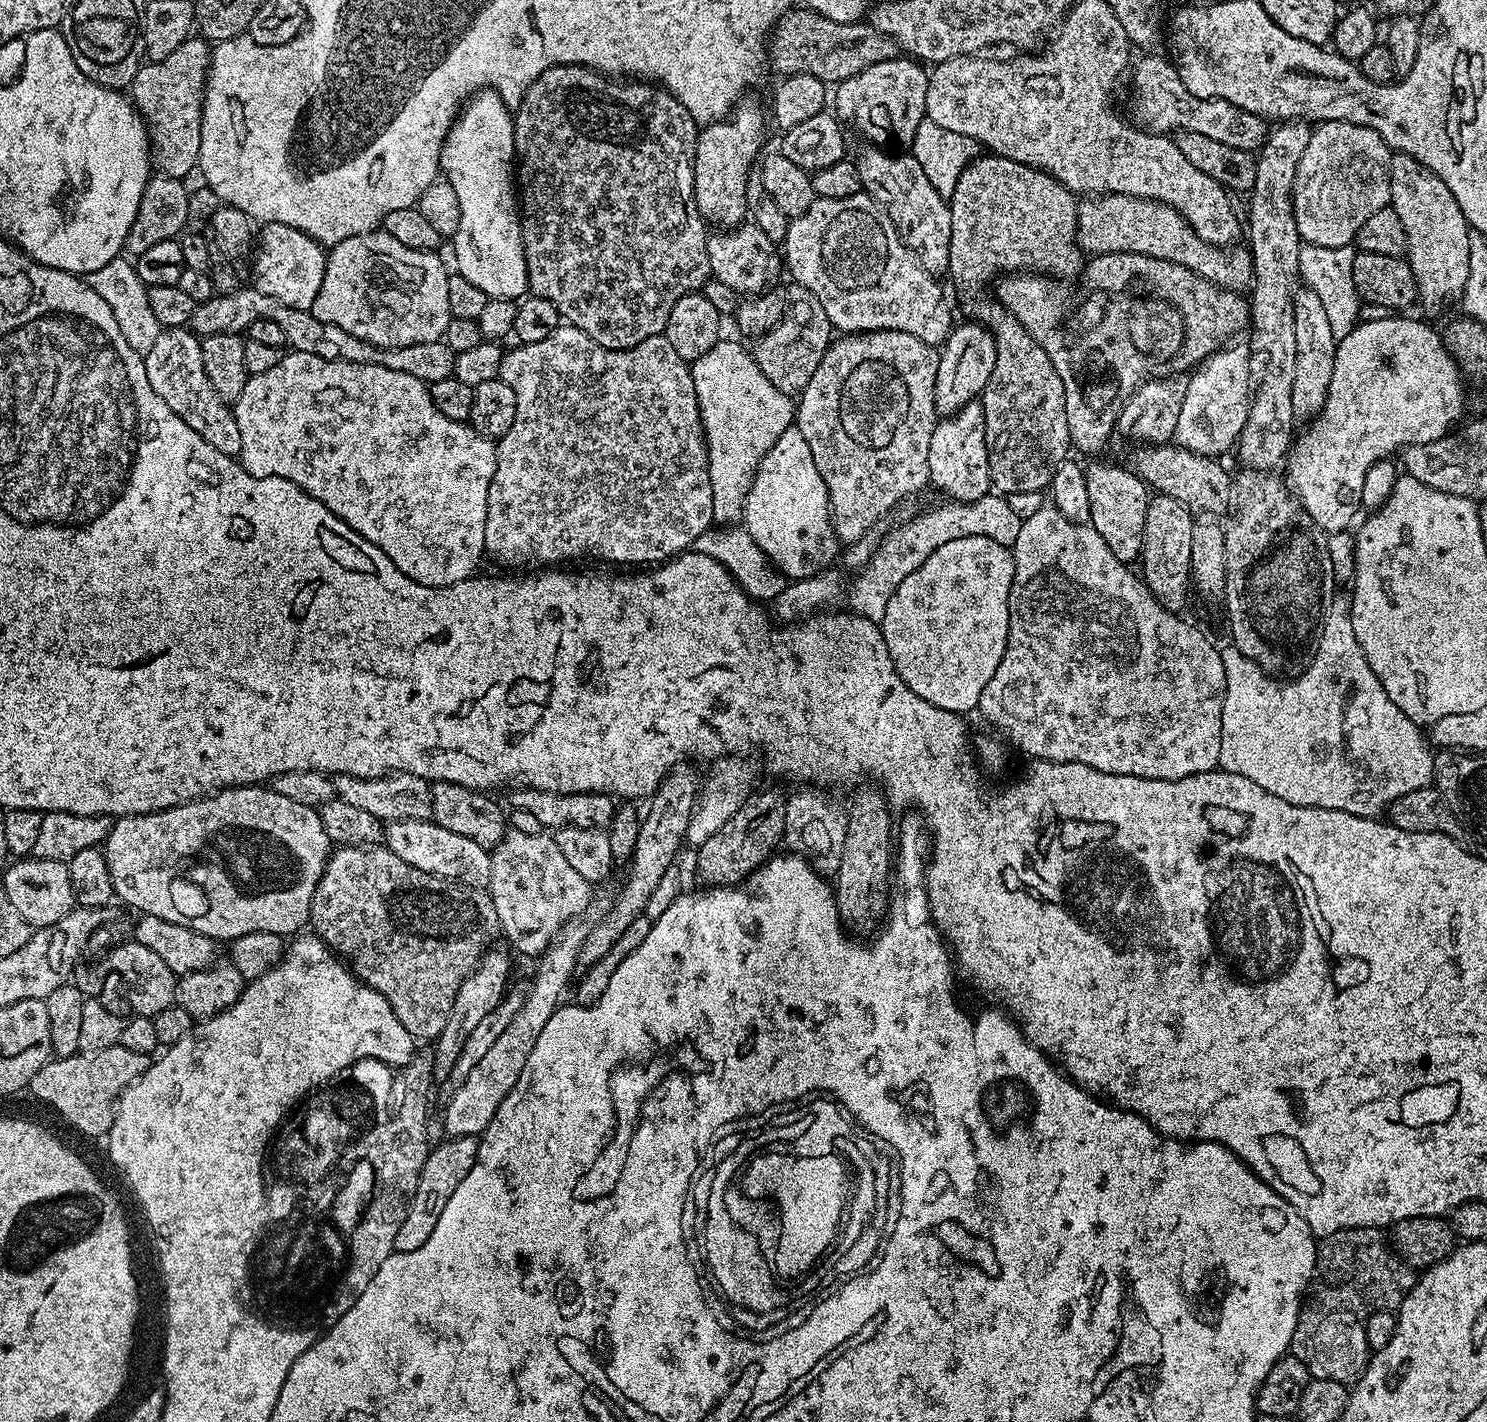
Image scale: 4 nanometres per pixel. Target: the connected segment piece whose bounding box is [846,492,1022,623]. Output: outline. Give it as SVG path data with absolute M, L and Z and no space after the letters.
M989 492L974 503L944 502L944 505L928 510L896 527L884 540L861 570L850 589L847 599L851 611L879 623L886 614L886 608L894 592L912 573L919 572L938 547L956 538L980 536L994 538L1000 545L1013 546L1021 530L1021 517L1014 514L1007 497Z

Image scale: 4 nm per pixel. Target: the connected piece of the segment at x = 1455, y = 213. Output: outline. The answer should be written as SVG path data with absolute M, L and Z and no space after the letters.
M1395 153L1389 164L1391 208L1406 230L1406 259L1414 274L1419 307L1438 312L1463 297L1469 277L1471 229L1450 188L1417 159Z

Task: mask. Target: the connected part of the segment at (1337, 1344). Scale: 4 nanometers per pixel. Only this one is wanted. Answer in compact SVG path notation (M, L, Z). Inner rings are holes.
M1347 1228L1323 1237L1316 1253L1316 1274L1294 1326L1291 1355L1304 1363L1309 1377L1355 1381L1370 1359L1368 1332L1364 1329L1368 1315L1375 1308L1395 1309L1413 1283L1413 1273L1390 1251L1381 1229Z

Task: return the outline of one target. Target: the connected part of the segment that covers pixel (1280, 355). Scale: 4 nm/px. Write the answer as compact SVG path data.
M1292 120L1285 121L1280 125L1277 125L1268 135L1268 138L1265 140L1265 144L1259 152L1257 153L1257 161L1256 161L1256 170L1255 170L1255 182L1252 187L1251 193L1249 195L1250 199L1250 216L1247 220L1246 218L1246 230L1250 232L1250 242L1248 242L1249 251L1252 254L1252 269L1253 269L1253 283L1250 290L1252 292L1252 296L1250 295L1249 305L1249 317L1250 317L1250 332L1252 328L1252 338L1250 342L1248 342L1249 347L1251 348L1251 352L1249 353L1248 360L1248 372L1249 377L1252 379L1253 385L1255 386L1249 407L1248 414L1246 418L1246 425L1244 425L1242 434L1239 436L1237 440L1236 447L1236 455L1238 454L1239 460L1244 464L1243 467L1251 468L1253 471L1271 471L1275 469L1275 465L1288 454L1291 449L1292 441L1294 438L1294 431L1292 432L1292 428L1294 426L1294 419L1296 419L1296 413L1293 410L1293 382L1294 382L1294 371L1295 371L1295 359L1297 354L1295 353L1295 329L1294 329L1294 308L1293 308L1293 298L1296 293L1300 289L1300 267L1298 266L1298 254L1300 253L1300 249L1302 247L1302 241L1300 239L1300 235L1297 230L1297 222L1293 216L1293 200L1292 200L1292 192L1293 192L1293 184L1294 178L1297 176L1297 163L1302 160L1303 154L1306 152L1306 146L1310 142L1310 138L1312 137L1314 128L1313 125L1309 121L1304 120Z

